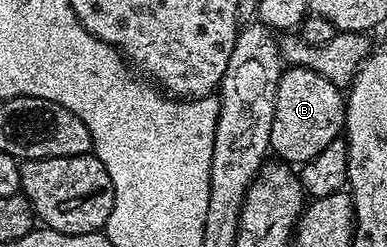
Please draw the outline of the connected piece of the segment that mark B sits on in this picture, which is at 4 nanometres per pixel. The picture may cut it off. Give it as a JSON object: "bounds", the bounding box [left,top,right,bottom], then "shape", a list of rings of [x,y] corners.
{"bounds":[269,66,346,164],"shape":[[[289,66],[282,73],[275,96],[275,116],[271,120],[271,140],[269,141],[270,151],[286,164],[304,164],[319,156],[319,152],[323,152],[323,148],[327,148],[331,140],[342,137],[345,128],[345,99],[346,95],[339,87],[331,84],[331,80],[319,76],[319,72],[311,72],[311,68],[302,66]]]}

